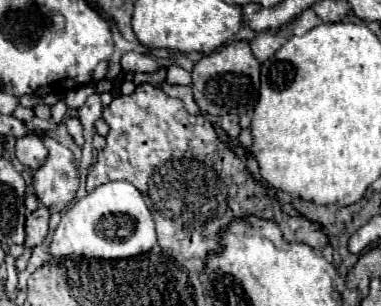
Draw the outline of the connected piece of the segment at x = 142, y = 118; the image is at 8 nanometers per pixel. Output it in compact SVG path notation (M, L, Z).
M151 83L137 85L131 95L117 95L103 107L103 119L109 125L107 145L97 153L97 161L89 167L86 189L125 179L131 181L145 197L157 225L159 247L171 255L193 275L205 269L209 253L223 251L219 233L233 221L247 215L273 219L283 231L285 241L305 243L321 249L329 243L317 223L305 217L287 217L271 211L273 201L257 187L253 175L241 159L217 137L205 115L191 115L181 99L165 95Z

